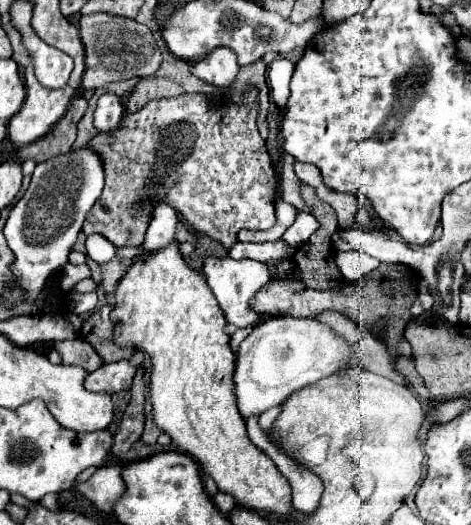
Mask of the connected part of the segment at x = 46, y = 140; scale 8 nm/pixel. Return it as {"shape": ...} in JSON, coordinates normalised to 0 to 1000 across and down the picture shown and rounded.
{"shape":[[[176,185],[155,189],[138,223],[113,242],[113,250],[104,250],[96,261],[79,265],[74,272],[49,280],[40,288],[40,303],[45,307],[70,303],[74,310],[87,310],[87,307],[100,307],[104,299],[146,288],[163,261],[163,234],[180,219],[180,211],[185,211],[185,189]]]}

